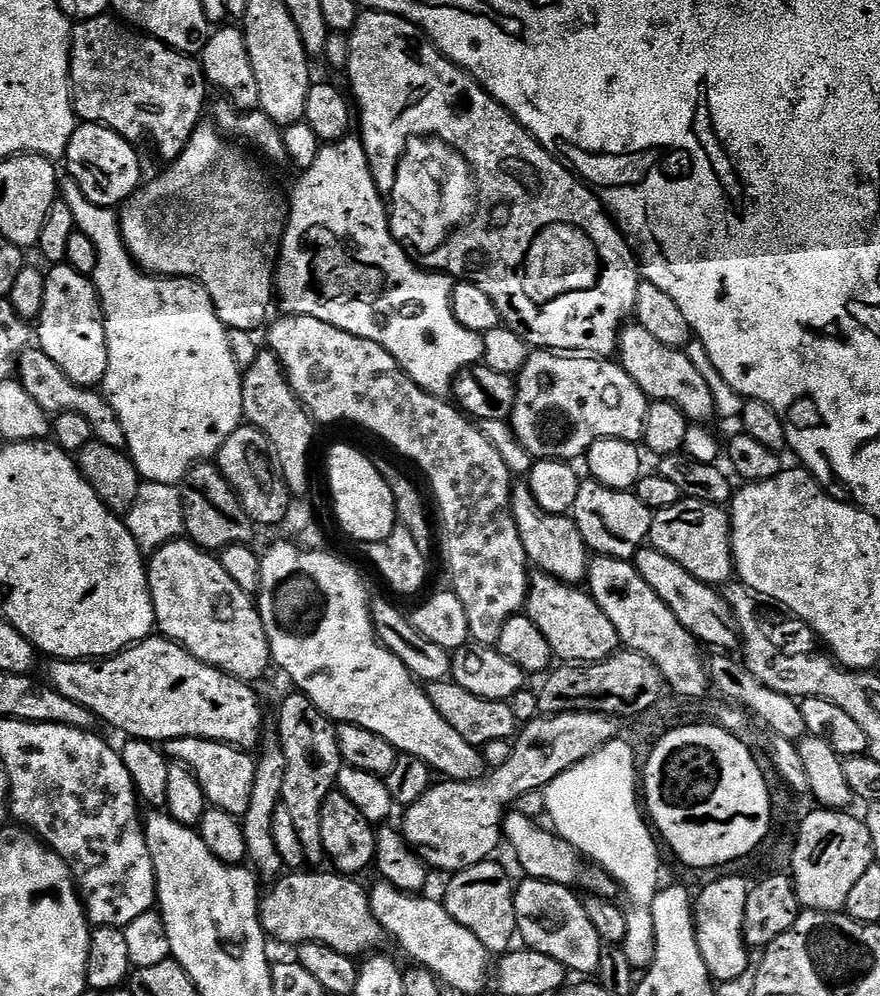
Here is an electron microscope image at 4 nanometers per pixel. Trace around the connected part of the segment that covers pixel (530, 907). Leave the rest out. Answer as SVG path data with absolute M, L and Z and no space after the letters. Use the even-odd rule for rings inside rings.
M524 878L515 885L514 891L514 914L516 915L516 930L519 939L527 947L533 948L538 954L546 954L546 958L554 958L563 968L568 969L569 973L578 975L580 978L588 978L595 973L600 957L602 941L598 938L598 930L590 923L590 918L586 918L584 900L567 884L551 884L545 880L534 880Z

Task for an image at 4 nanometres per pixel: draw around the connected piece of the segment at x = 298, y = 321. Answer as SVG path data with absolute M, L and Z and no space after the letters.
M284 314L281 320L275 320L267 329L267 351L273 352L282 362L294 394L303 402L313 421L323 426L349 420L360 428L369 428L394 451L401 452L424 471L436 495L436 508L440 511L438 548L444 551L444 560L452 575L451 591L455 592L458 602L462 602L466 610L466 622L470 622L468 635L475 643L494 646L498 642L498 634L502 634L502 626L525 611L530 579L530 561L512 513L514 477L506 462L502 462L502 454L494 450L483 431L455 403L419 388L404 373L402 366L398 366L396 359L378 346L378 342L358 338L309 316Z

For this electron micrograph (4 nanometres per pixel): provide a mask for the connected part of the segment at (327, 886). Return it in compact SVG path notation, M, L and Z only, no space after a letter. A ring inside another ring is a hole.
M296 870L291 874L284 874L275 881L276 884L269 892L265 891L260 898L260 924L264 928L265 936L273 940L294 945L318 942L322 946L330 946L330 950L338 950L338 954L346 954L353 958L364 958L375 953L376 948L383 940L386 933L381 924L372 914L368 905L367 893L359 884L359 879L345 876L335 870L316 872L320 870Z

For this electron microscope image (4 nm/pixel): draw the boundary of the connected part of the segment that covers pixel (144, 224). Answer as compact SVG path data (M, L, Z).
M202 122L180 157L171 161L157 180L147 181L124 201L118 219L128 253L145 273L196 281L210 294L210 302L214 302L225 328L255 333L270 320L268 311L272 296L274 300L280 244L284 241L286 204L272 189L267 174L243 152L243 147L235 146L240 147L225 139L213 123Z

